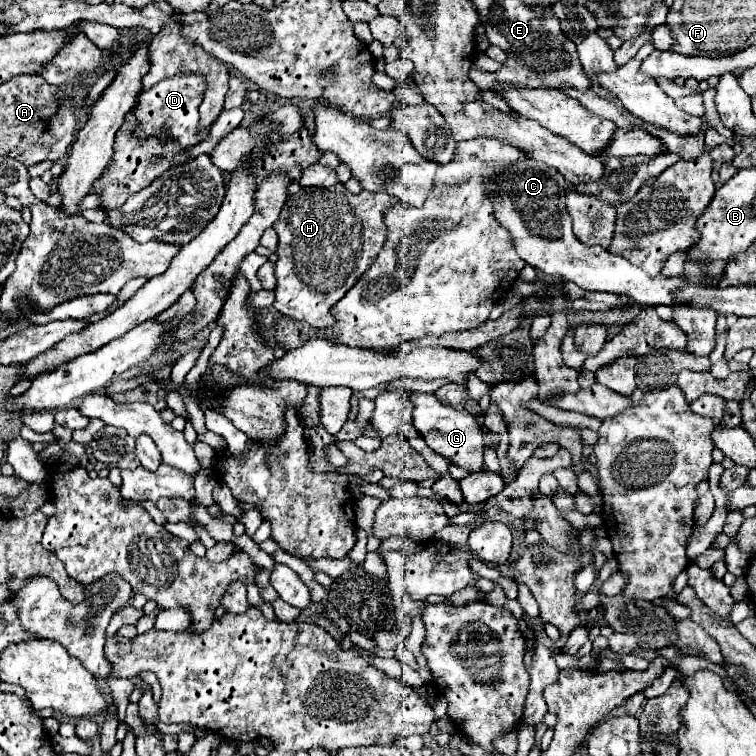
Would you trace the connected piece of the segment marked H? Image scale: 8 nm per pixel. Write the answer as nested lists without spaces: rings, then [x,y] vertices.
[[[344,184],[332,188],[300,188],[290,196],[274,224],[278,232],[280,256],[276,262],[276,302],[274,308],[314,328],[332,328],[330,308],[354,286],[370,268],[386,240],[384,210],[394,204],[394,196],[360,192],[350,194]]]

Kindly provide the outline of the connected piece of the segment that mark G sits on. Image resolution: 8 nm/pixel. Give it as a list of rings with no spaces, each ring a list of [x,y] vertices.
[[[414,392],[412,400],[414,400],[414,426],[436,454],[444,456],[446,460],[450,460],[460,468],[466,468],[470,474],[486,470],[484,448],[488,434],[484,434],[484,430],[478,428],[476,416],[472,416],[466,410],[454,410],[450,406],[440,404],[434,394]]]

